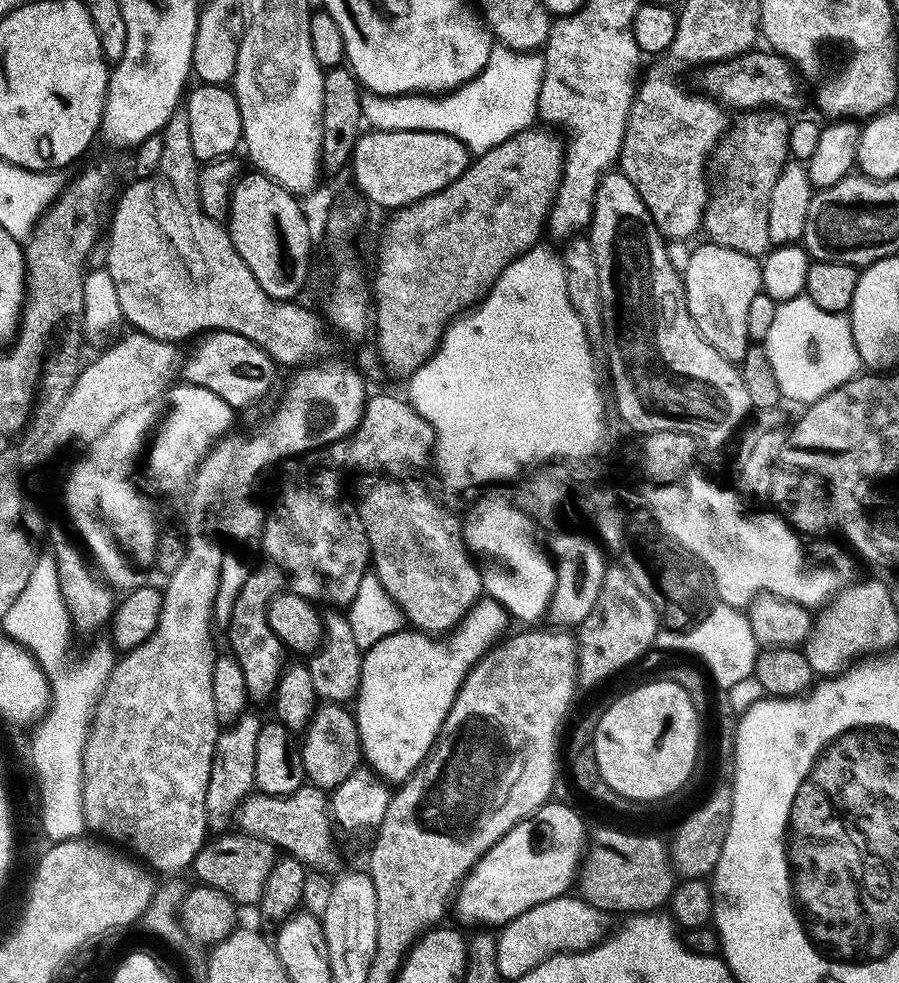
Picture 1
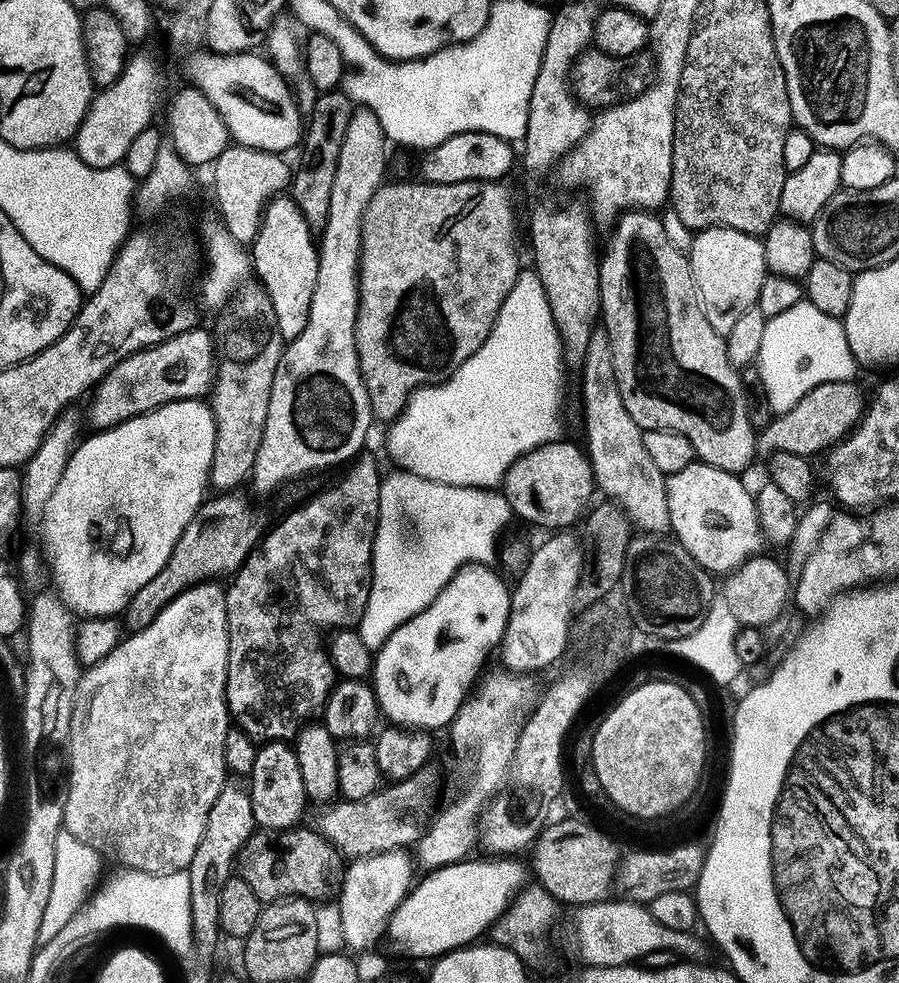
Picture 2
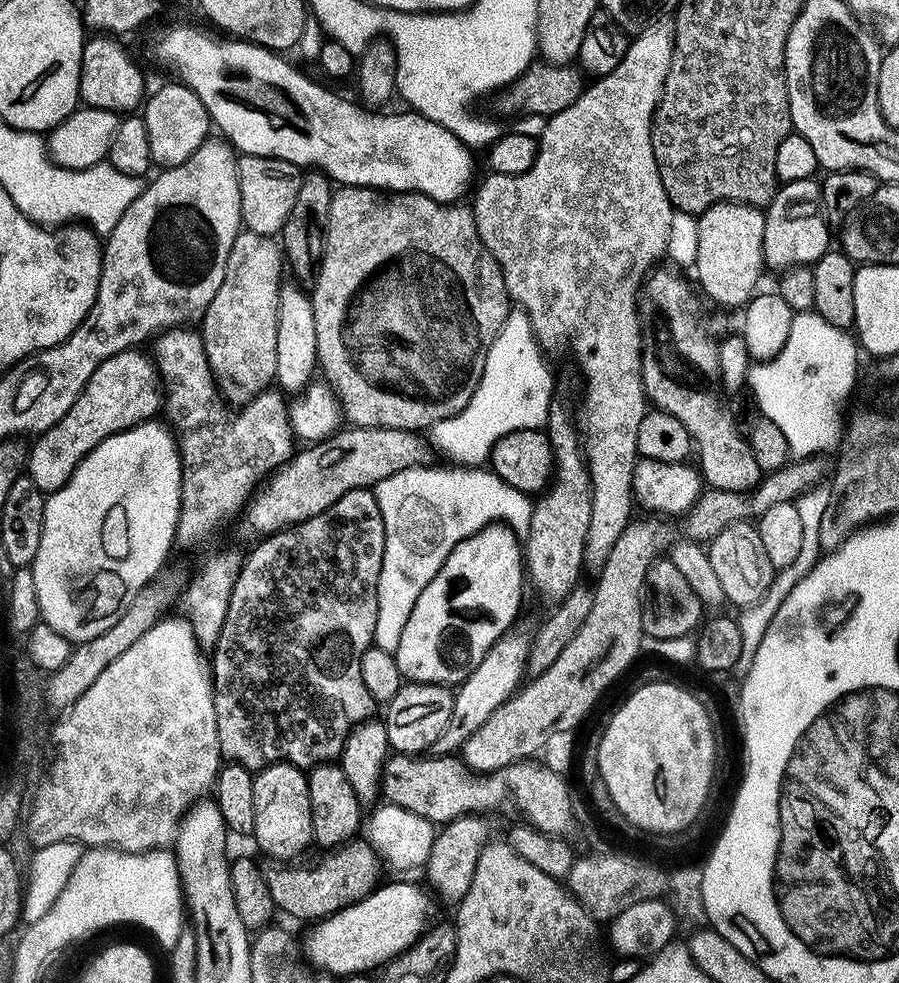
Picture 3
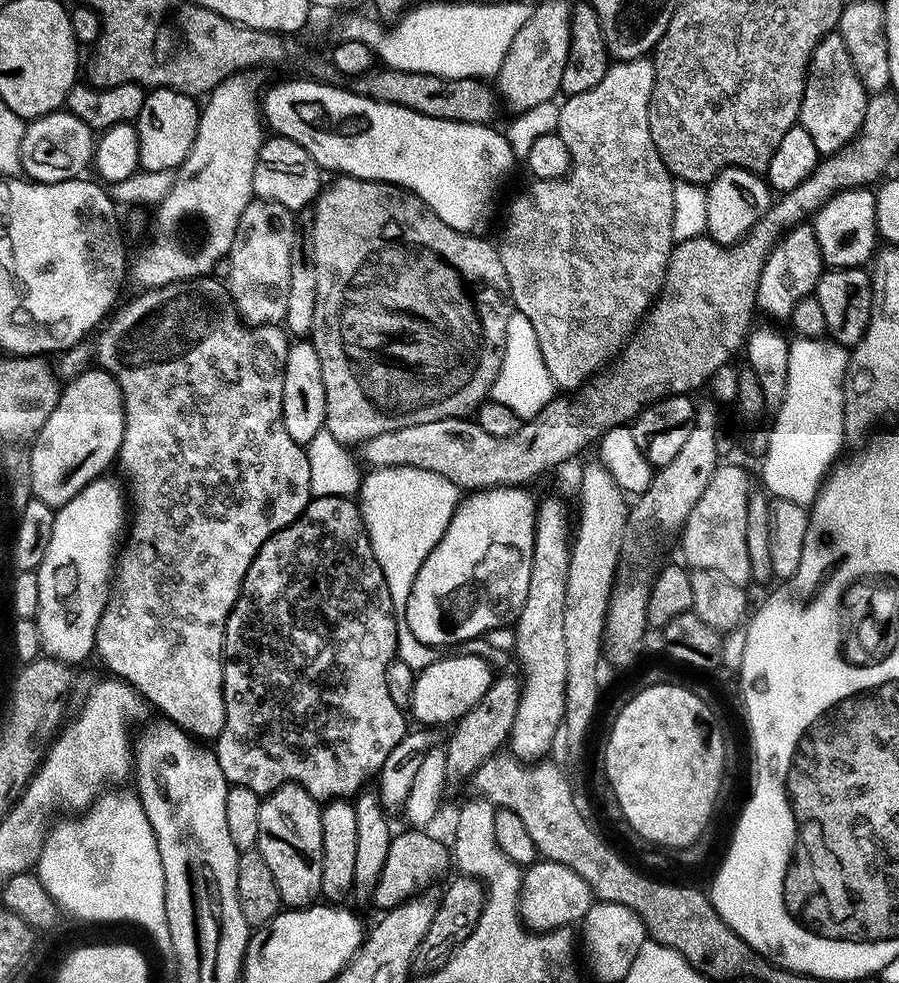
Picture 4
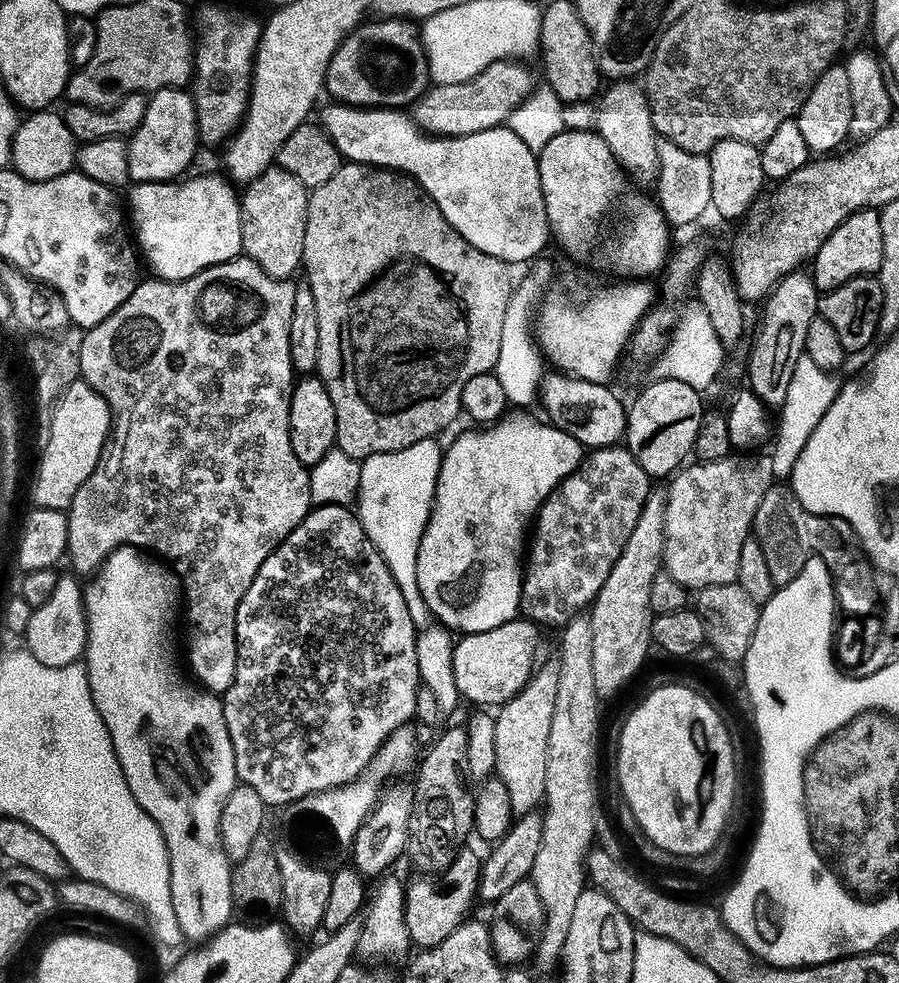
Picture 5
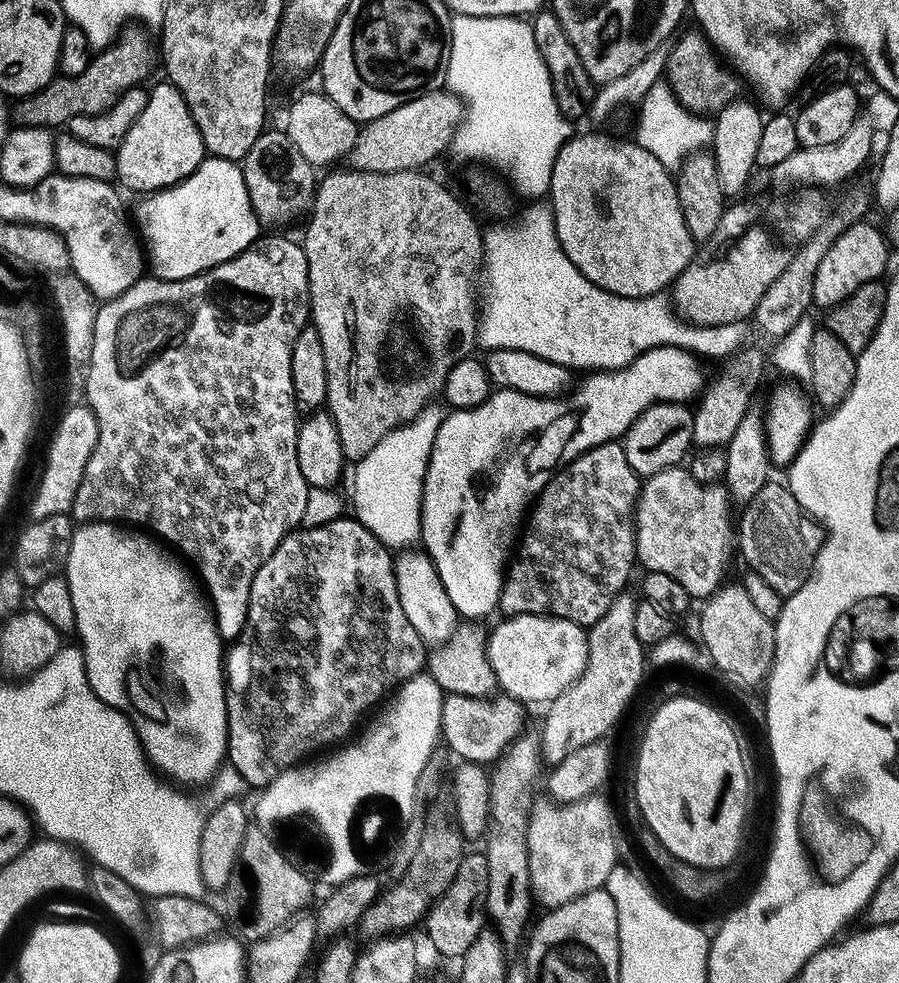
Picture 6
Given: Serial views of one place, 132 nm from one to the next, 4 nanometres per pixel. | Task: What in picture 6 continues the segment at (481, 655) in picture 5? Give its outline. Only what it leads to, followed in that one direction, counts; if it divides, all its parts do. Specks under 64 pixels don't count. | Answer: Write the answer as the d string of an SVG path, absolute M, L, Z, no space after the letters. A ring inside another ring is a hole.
M510 616L499 621L501 624L496 629L491 629L488 632L488 661L496 675L496 682L499 691L506 696L512 696L515 700L523 702L525 705L540 704L540 706L547 705L549 700L558 698L558 694L562 694L562 690L566 690L575 682L580 675L586 670L586 662L588 661L588 634L581 625L563 620L557 616Z

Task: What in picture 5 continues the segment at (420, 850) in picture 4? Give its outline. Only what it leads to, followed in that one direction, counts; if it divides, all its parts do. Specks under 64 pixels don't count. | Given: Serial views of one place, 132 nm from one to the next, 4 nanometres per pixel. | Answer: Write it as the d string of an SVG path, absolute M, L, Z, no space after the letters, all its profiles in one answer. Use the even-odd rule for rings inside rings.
M462 850L450 862L450 866L443 869L439 874L429 875L424 880L416 880L413 884L409 883L406 888L404 898L404 913L406 914L406 930L408 939L417 949L436 950L441 946L447 945L451 941L454 930L458 930L461 924L469 919L468 911L472 908L472 903L477 903L480 890L480 869L482 867L481 853L468 852Z

